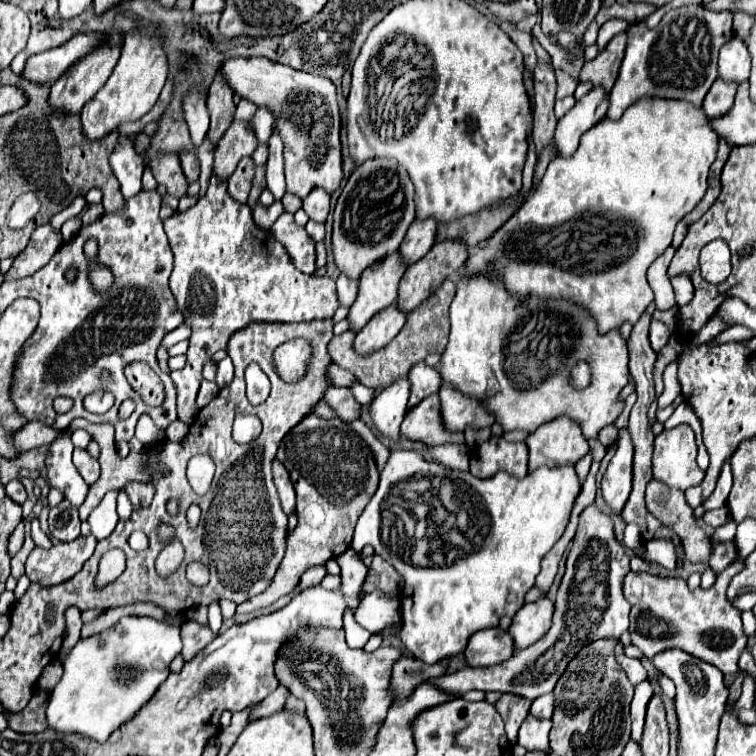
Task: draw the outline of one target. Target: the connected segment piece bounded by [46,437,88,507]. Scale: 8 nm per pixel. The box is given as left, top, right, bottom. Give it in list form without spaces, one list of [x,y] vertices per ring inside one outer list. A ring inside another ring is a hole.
[[[70,437],[56,439],[50,445],[46,467],[48,467],[50,485],[54,489],[60,489],[72,505],[80,507],[86,499],[88,485],[84,483],[84,479],[80,477],[80,473],[76,471],[74,463],[72,463],[72,449],[74,447],[72,447]]]

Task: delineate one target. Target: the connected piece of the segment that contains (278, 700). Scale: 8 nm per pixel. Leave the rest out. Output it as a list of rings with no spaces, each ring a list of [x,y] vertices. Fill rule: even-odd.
[[[278,687],[276,691],[272,691],[264,701],[258,703],[258,707],[252,709],[250,721],[266,717],[266,715],[274,715],[276,711],[282,711],[282,707],[286,703],[286,697],[288,697],[288,689],[286,687]]]

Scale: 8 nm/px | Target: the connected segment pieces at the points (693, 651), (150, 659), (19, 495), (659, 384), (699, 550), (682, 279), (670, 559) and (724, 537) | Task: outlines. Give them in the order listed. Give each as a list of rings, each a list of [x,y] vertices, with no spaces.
[[[742,561],[726,567],[710,589],[690,591],[684,579],[654,577],[648,573],[628,573],[624,597],[632,605],[630,639],[648,659],[666,649],[682,649],[706,663],[716,665],[724,675],[738,671],[738,657],[746,649],[748,637],[742,633],[740,611],[726,599],[730,579],[742,571]]]
[[[122,617],[118,625],[104,633],[78,641],[64,661],[60,683],[50,693],[48,725],[60,733],[78,733],[106,741],[166,681],[170,663],[180,651],[180,629],[150,617]]]
[[[20,479],[10,481],[10,483],[6,485],[6,493],[8,493],[8,497],[10,497],[12,501],[16,501],[16,503],[20,503],[20,505],[26,501],[26,489],[24,489],[24,485],[20,483]]]
[[[669,345],[662,348],[657,354],[657,359],[654,364],[653,379],[655,383],[656,399],[661,395],[663,391],[663,379],[662,375],[665,367],[677,357],[678,353]]]
[[[650,481],[646,489],[648,511],[670,527],[682,541],[690,563],[706,563],[710,559],[708,535],[696,525],[694,511],[684,501],[684,491],[670,489],[660,481]]]
[[[690,275],[672,277],[672,287],[674,287],[674,293],[676,293],[676,303],[678,305],[686,305],[694,297],[694,287],[692,287]]]
[[[662,537],[662,539],[650,539],[648,543],[646,543],[646,551],[648,551],[648,557],[654,561],[654,563],[658,563],[658,565],[662,565],[662,567],[666,567],[666,569],[670,569],[670,571],[674,571],[676,569],[676,547],[674,547],[674,543],[672,543],[672,539],[666,539],[666,537]]]
[[[730,520],[723,526],[718,527],[715,530],[712,538],[714,539],[714,541],[716,540],[722,542],[733,540],[735,537],[736,528],[737,528],[737,523]]]

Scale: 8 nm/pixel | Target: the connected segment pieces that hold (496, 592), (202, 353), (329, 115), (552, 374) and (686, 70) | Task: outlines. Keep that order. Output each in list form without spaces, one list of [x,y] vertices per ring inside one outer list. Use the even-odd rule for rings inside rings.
[[[390,451],[382,469],[378,491],[360,515],[354,531],[352,549],[372,545],[402,577],[402,629],[404,647],[424,663],[436,663],[442,657],[458,655],[466,649],[468,639],[488,627],[496,627],[500,617],[512,617],[522,605],[526,593],[534,587],[540,573],[540,561],[546,551],[562,537],[574,501],[580,493],[580,479],[574,465],[540,467],[518,479],[508,473],[496,473],[490,479],[476,479],[470,473],[456,473],[472,487],[472,519],[460,525],[458,545],[440,539],[440,533],[456,533],[454,527],[430,531],[430,553],[418,549],[418,557],[400,557],[390,553],[380,537],[380,519],[388,493],[402,481],[412,477],[448,477],[448,469],[440,463],[426,461],[418,451]]]
[[[216,175],[210,177],[210,187],[200,201],[182,211],[174,213],[164,221],[164,231],[168,235],[168,243],[174,255],[174,271],[170,277],[170,289],[176,297],[178,307],[186,315],[186,325],[192,327],[190,337],[190,349],[188,349],[188,361],[186,367],[180,371],[172,371],[170,377],[176,383],[178,389],[178,419],[184,423],[192,423],[196,415],[196,393],[200,387],[200,371],[210,357],[226,349],[228,339],[242,327],[250,323],[302,323],[302,321],[314,321],[314,319],[332,319],[338,305],[336,295],[336,281],[330,277],[318,277],[318,275],[304,275],[300,273],[286,249],[282,249],[282,243],[274,241],[272,231],[258,229],[258,225],[252,219],[252,211],[248,205],[242,205],[234,201],[228,191],[228,183],[220,181]]]
[[[264,57],[228,59],[222,63],[222,73],[240,97],[256,103],[258,107],[268,107],[274,113],[276,127],[284,139],[284,175],[288,193],[302,199],[314,187],[334,193],[344,175],[340,153],[340,109],[334,83],[326,77],[272,63]]]
[[[490,271],[464,275],[456,285],[456,297],[450,307],[450,341],[442,353],[440,377],[460,393],[484,401],[504,431],[526,429],[532,433],[540,425],[560,415],[568,415],[582,425],[586,439],[598,439],[598,431],[620,417],[624,409],[620,391],[630,379],[628,351],[620,329],[600,335],[594,317],[590,317],[586,309],[574,305],[574,301],[512,295],[506,291],[502,277],[492,275]],[[578,361],[590,361],[592,377],[586,389],[574,389],[570,385],[570,369]]]
[[[684,5],[668,11],[654,29],[642,21],[628,25],[626,35],[626,55],[610,91],[610,119],[620,119],[622,113],[642,97],[684,99],[700,107],[718,77],[718,51],[732,39],[732,13],[714,13],[702,5]]]

